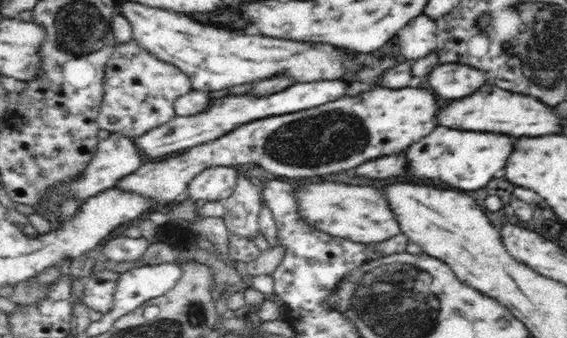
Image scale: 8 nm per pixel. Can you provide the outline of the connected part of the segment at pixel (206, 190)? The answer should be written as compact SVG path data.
M214 166L202 170L198 176L190 180L187 196L194 202L220 201L232 196L238 176L242 170L229 166Z

